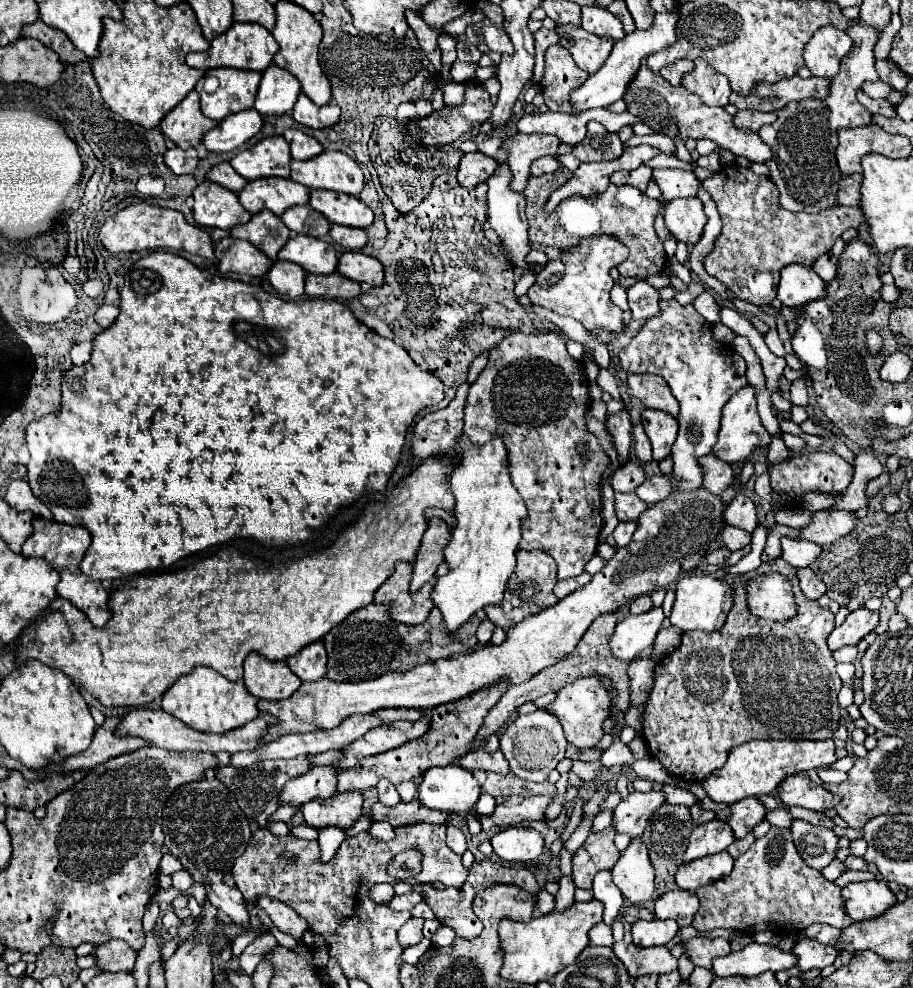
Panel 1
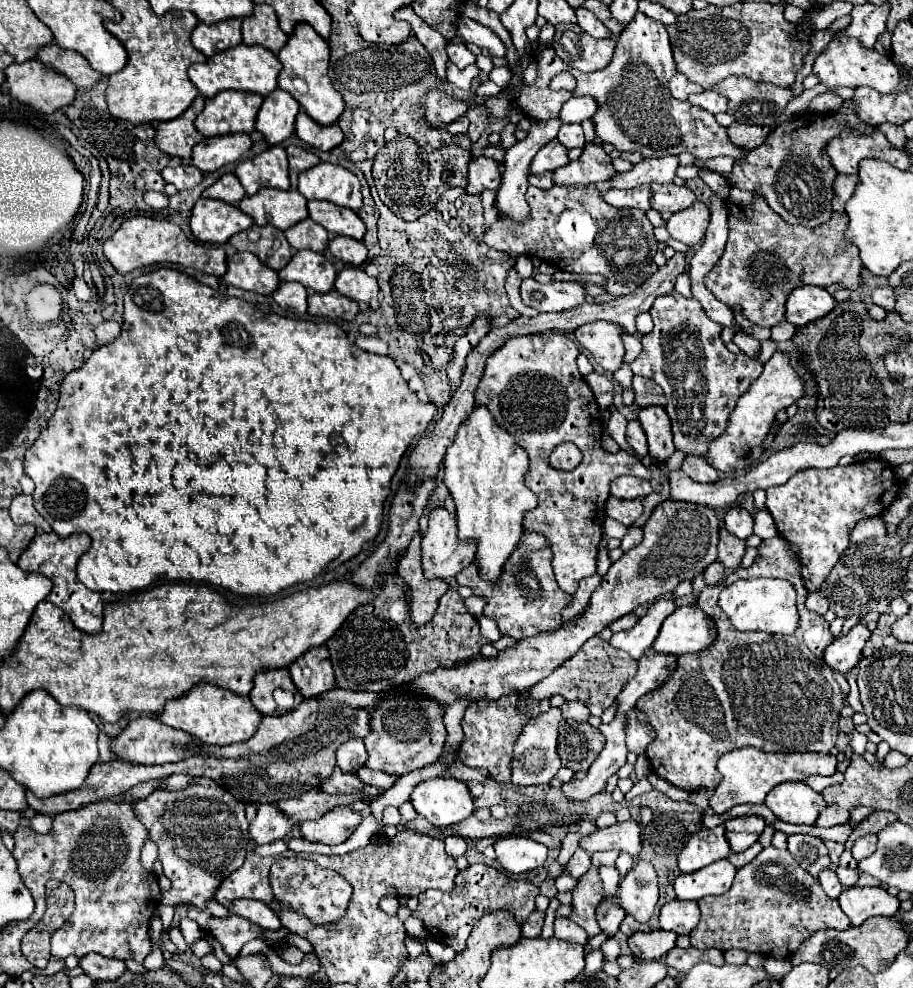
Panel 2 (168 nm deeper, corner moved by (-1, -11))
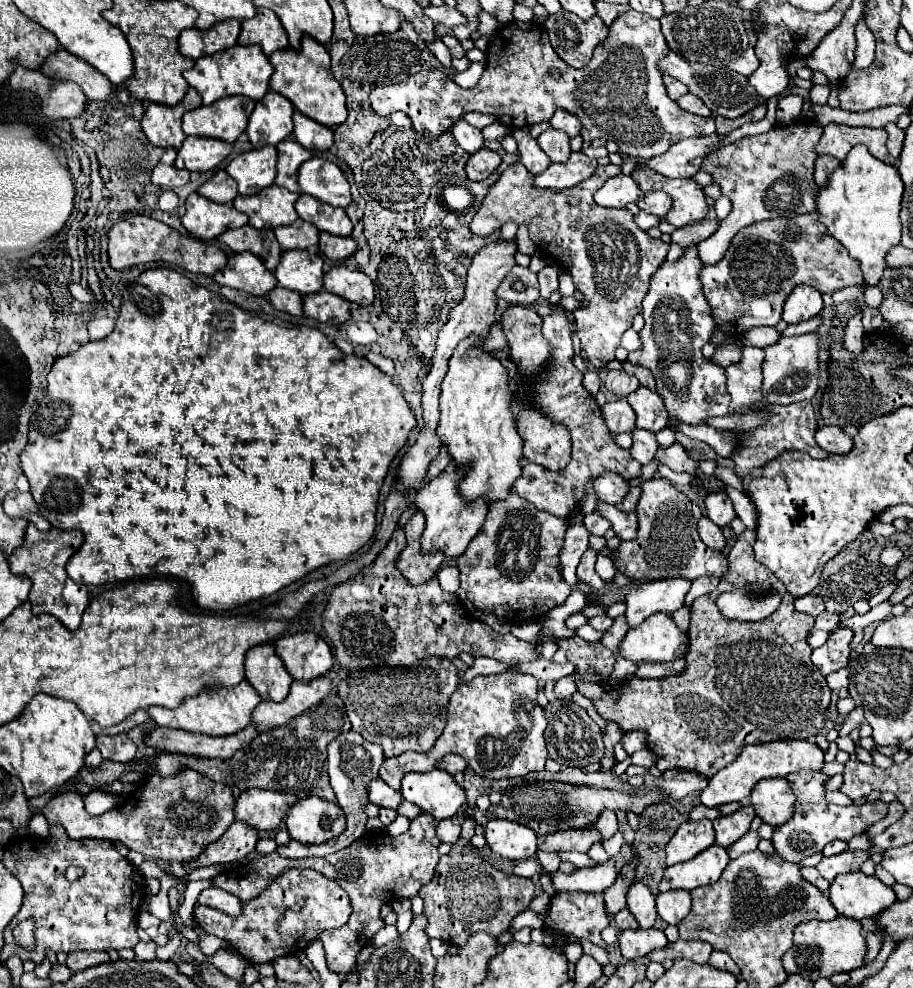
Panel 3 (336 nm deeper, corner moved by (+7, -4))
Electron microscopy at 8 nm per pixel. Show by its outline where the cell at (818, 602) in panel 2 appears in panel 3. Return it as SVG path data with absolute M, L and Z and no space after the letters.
M808 594L808 596L800 596L794 600L794 606L798 612L806 612L806 614L812 614L812 616L818 616L820 612L824 612L824 602L820 596L814 596L814 594Z

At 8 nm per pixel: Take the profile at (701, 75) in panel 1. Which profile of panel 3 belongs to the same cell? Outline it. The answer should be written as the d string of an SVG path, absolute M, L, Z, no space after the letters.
M690 92L684 94L682 98L678 98L676 102L678 102L680 108L684 108L686 112L692 112L692 114L698 114L698 116L710 116L708 106L706 106L698 96L692 96Z

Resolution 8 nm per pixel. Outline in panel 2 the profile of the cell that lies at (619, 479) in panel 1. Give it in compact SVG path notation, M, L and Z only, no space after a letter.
M616 477L612 483L610 483L610 497L616 497L616 499L636 499L636 497L646 497L652 493L652 487L648 481L644 479L638 479L638 477Z

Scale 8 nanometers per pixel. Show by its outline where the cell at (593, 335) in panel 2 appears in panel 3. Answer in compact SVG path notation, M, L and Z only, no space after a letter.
M514 162L500 174L470 222L470 230L478 236L490 236L506 222L528 224L530 238L538 252L574 278L576 288L584 294L584 308L574 310L576 330L586 360L594 368L604 368L614 360L620 336L632 326L632 318L642 313L650 276L666 260L670 248L670 244L652 240L638 228L628 208L604 208L594 202L592 194L596 188L619 173L621 168L614 164L598 165L592 178L578 186L552 192L548 188L536 188L524 164Z

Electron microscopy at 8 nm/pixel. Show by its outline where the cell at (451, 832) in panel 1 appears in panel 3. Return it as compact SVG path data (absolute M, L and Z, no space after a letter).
M442 820L436 826L436 836L440 838L440 842L454 844L458 840L458 836L460 836L460 826L454 824L452 820Z

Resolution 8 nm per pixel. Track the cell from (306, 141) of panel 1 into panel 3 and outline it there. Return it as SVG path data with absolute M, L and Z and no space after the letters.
M286 138L282 140L278 146L278 176L276 176L276 184L280 188L286 188L290 192L298 192L298 182L296 182L296 174L302 162L310 160L314 156L312 150L300 146L296 140Z

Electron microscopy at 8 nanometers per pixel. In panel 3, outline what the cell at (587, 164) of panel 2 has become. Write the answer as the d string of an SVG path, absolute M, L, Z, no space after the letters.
M572 152L570 160L564 164L550 164L540 176L534 178L536 188L550 188L550 190L564 190L570 186L580 184L588 176L594 174L598 162L588 158L582 152Z

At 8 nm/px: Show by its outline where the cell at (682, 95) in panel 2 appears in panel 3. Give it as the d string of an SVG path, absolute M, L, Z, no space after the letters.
M664 76L664 86L666 86L668 96L670 96L672 100L678 100L680 96L684 96L684 94L688 92L688 86L676 82L676 78L672 78L672 76Z

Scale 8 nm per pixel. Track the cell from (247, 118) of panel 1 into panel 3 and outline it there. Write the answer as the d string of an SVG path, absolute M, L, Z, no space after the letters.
M186 136L184 144L178 150L178 158L174 162L176 168L206 172L216 168L230 152L232 144L224 144L224 140L212 140L212 138L198 138L198 136Z

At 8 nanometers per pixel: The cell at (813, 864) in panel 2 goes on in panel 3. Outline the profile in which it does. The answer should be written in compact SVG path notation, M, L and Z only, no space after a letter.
M800 770L788 776L788 782L796 794L796 812L794 816L778 826L774 830L772 842L776 852L786 860L786 862L800 862L816 852L820 852L828 842L832 840L850 840L852 836L862 834L868 826L876 824L882 820L888 812L888 804L876 800L876 802L866 802L866 804L854 804L854 806L835 806L828 804L824 798L824 780L828 776L822 772L812 772L812 770Z

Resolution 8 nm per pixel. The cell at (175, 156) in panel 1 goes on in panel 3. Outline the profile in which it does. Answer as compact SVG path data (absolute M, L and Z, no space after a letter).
M162 162L152 170L152 184L158 186L160 190L174 190L178 186L184 186L188 178L190 178L188 170L178 170L176 166Z

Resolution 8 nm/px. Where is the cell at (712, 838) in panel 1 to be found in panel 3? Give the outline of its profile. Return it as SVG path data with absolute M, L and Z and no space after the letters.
M710 820L686 822L678 828L666 846L668 866L688 862L714 844L714 826Z

